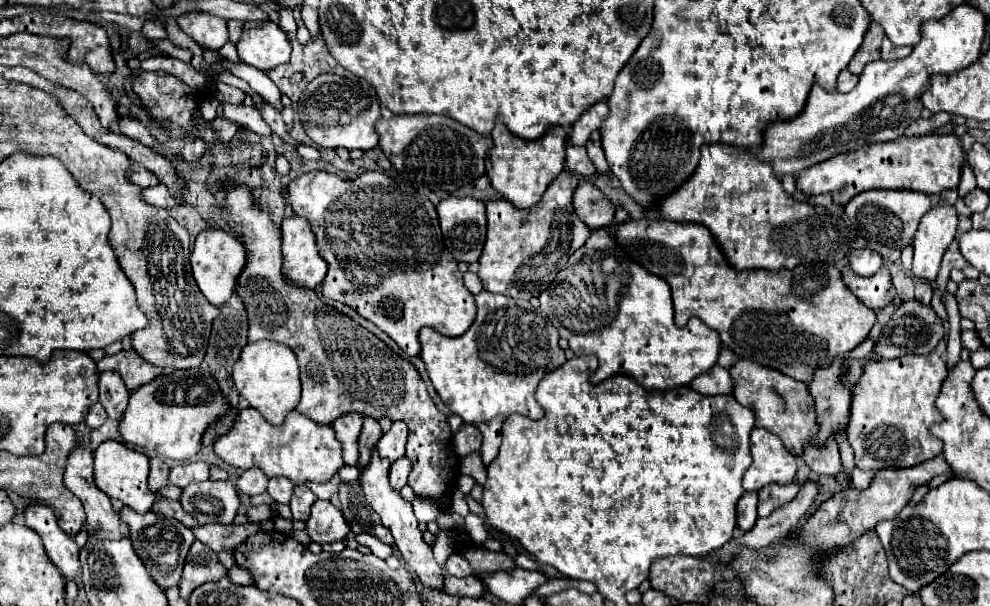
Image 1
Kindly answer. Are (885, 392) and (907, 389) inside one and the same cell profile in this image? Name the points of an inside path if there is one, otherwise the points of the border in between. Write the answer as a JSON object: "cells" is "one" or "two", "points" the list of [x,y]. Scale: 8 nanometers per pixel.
{"cells":"one","points":[[895,381]]}

